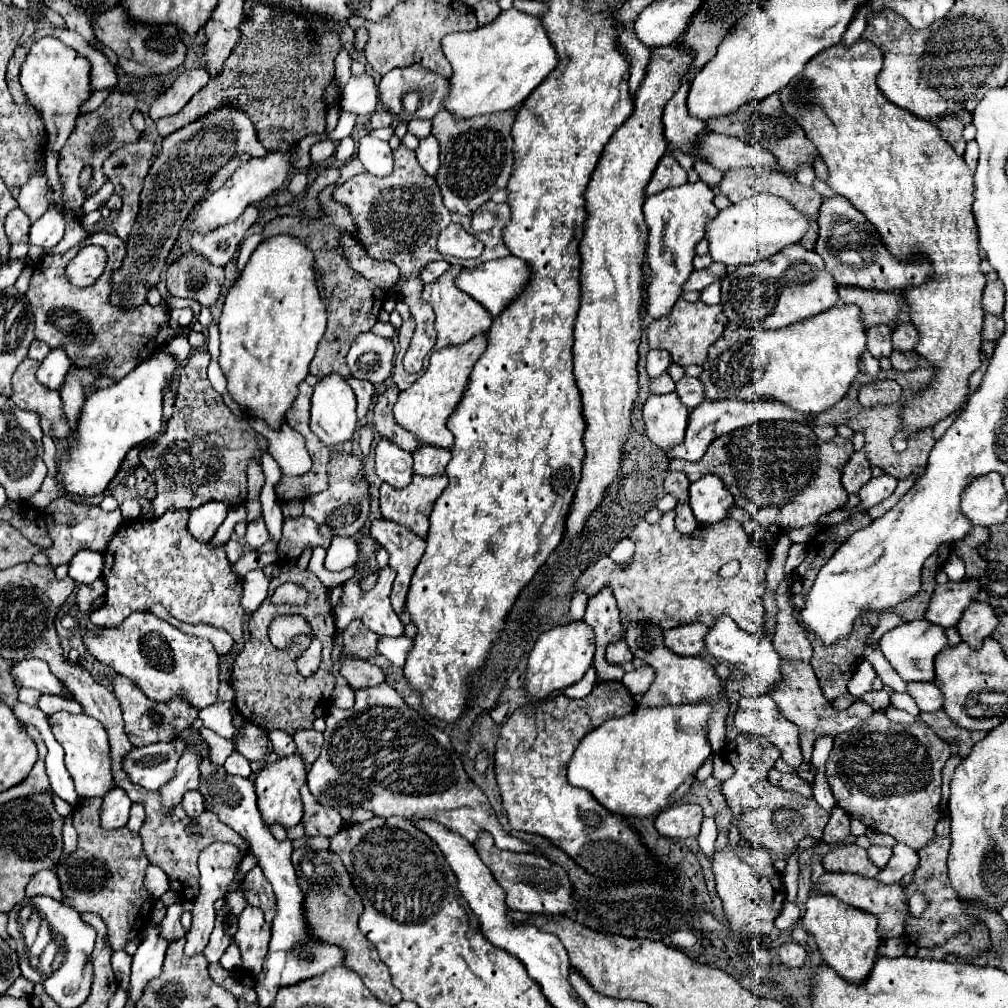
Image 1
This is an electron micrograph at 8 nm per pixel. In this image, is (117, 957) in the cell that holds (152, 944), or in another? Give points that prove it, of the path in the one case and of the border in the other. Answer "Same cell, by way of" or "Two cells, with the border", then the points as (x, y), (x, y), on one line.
Two cells, with the border (127, 991), (129, 988), (133, 955)

